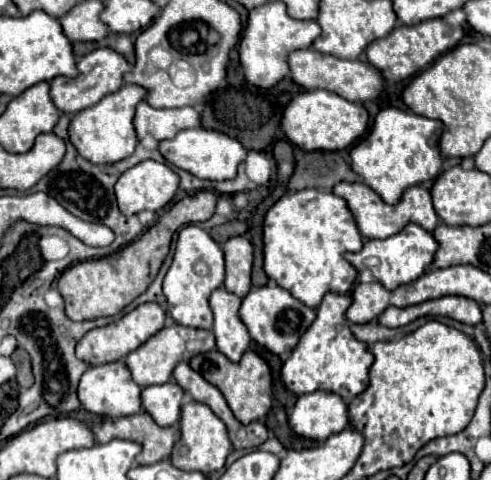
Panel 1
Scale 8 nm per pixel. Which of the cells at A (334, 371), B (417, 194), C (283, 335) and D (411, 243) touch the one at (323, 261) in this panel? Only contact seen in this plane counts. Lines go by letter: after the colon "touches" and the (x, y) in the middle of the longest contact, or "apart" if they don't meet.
A: touches (331, 292)
B: touches (350, 212)
C: touches (292, 295)
D: touches (350, 262)

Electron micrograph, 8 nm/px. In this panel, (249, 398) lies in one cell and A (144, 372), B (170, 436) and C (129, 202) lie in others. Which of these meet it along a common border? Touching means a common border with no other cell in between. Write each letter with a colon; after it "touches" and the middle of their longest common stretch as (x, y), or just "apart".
A: touches (201, 352)
B: apart
C: apart

